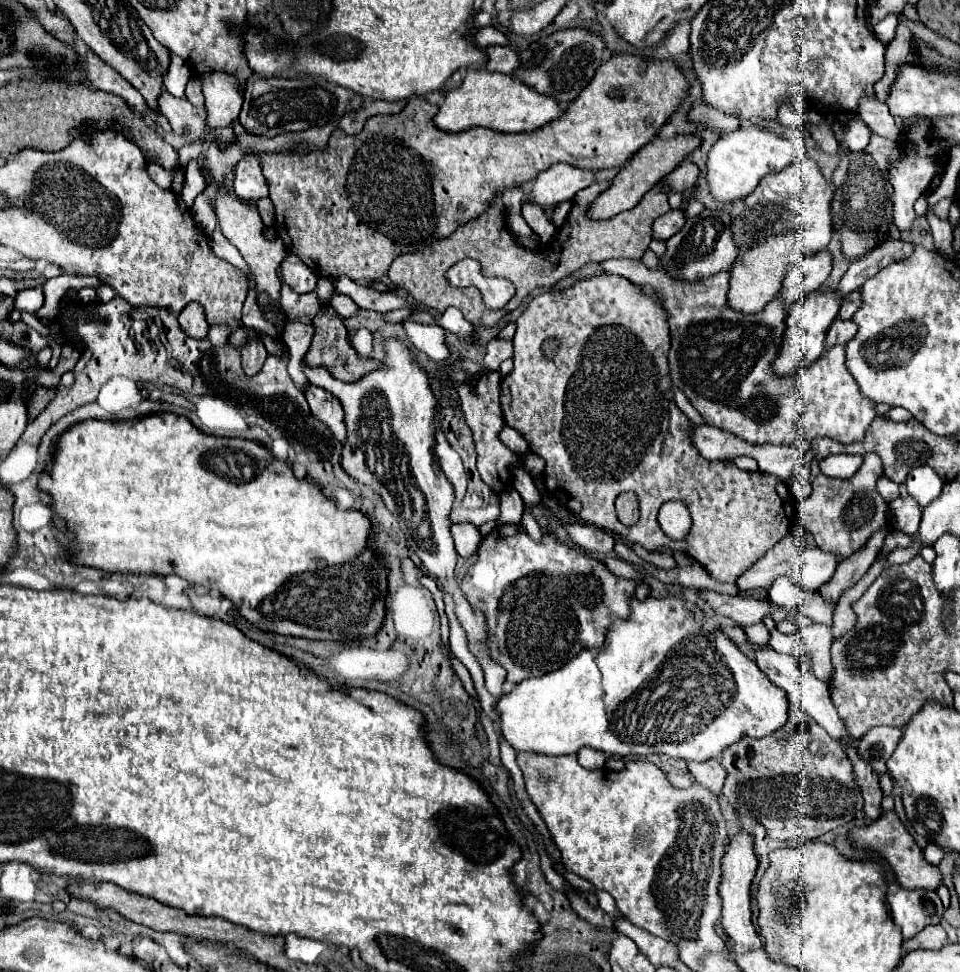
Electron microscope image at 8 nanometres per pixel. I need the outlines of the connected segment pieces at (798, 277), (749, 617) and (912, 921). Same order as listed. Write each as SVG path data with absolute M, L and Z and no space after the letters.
M821 250L815 254L803 256L803 260L797 266L793 266L783 280L781 296L785 300L787 310L803 294L819 290L823 286L823 282L827 280L827 276L831 274L831 270L833 270L833 258L831 258L829 250Z
M701 590L701 596L705 602L711 604L711 608L719 610L719 614L729 616L739 622L739 626L751 626L757 622L763 622L765 616L771 620L793 620L797 616L803 616L799 608L779 606L771 602L769 598L755 600L755 598L743 598L743 596L729 596L729 594L717 594L713 590Z
M899 890L887 896L893 910L893 920L901 928L903 938L913 938L929 924L939 924L943 904L937 892L927 890Z

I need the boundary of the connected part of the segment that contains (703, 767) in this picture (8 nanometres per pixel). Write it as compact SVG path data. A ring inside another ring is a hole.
M711 758L711 760L705 760L705 762L689 762L687 766L693 772L695 782L705 784L715 794L721 792L721 786L723 786L723 780L725 780L727 772L721 766L719 758Z

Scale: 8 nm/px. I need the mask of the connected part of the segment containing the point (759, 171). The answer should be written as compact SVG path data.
M747 124L747 126L739 126L737 130L733 132L727 132L723 134L715 146L711 148L709 152L709 160L707 160L707 182L711 186L711 192L713 196L719 200L719 202L733 202L737 198L743 198L747 194L751 194L757 186L757 182L765 176L765 174L771 174L773 170L783 170L785 166L789 166L793 160L793 142L787 140L787 138L781 138L777 136L775 132L771 132L769 128L761 128L761 126L755 126L755 124Z

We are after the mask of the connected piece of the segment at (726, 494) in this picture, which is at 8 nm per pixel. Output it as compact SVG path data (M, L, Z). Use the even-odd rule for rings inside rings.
M601 274L601 276L593 276L587 280L579 280L575 286L561 290L561 292L545 292L535 296L527 308L523 310L523 314L517 318L517 332L515 332L515 368L509 376L505 376L501 380L501 410L505 416L505 422L509 426L513 426L515 430L519 430L529 442L531 442L531 452L545 458L547 468L545 468L545 486L547 492L557 496L563 504L569 504L571 500L571 512L575 512L581 520L603 528L611 534L621 534L629 540L629 544L639 542L645 550L649 552L657 552L661 548L671 548L671 550L679 550L683 554L689 554L691 558L695 558L713 580L719 582L729 582L733 584L747 568L751 568L761 556L765 556L765 552L769 548L773 548L781 538L785 538L789 534L791 528L791 520L795 518L795 500L793 494L789 490L789 486L779 480L777 476L765 474L765 472L745 472L741 468L737 468L731 462L721 462L721 460L705 460L697 448L691 442L691 430L693 430L693 422L677 408L675 400L673 400L673 390L671 390L671 378L669 378L669 366L667 366L667 352L669 352L669 324L667 324L667 310L663 308L657 292L653 288L643 288L637 286L633 282L629 282L623 276L611 276L611 274ZM545 340L557 340L559 346L553 354L553 358L545 356L543 350L543 342ZM621 492L635 492L639 498L639 522L635 526L625 526L619 522L617 512L615 512L615 500ZM669 500L681 500L691 514L691 528L689 534L683 540L671 540L663 534L659 522L657 522L657 512L659 508L669 502Z

